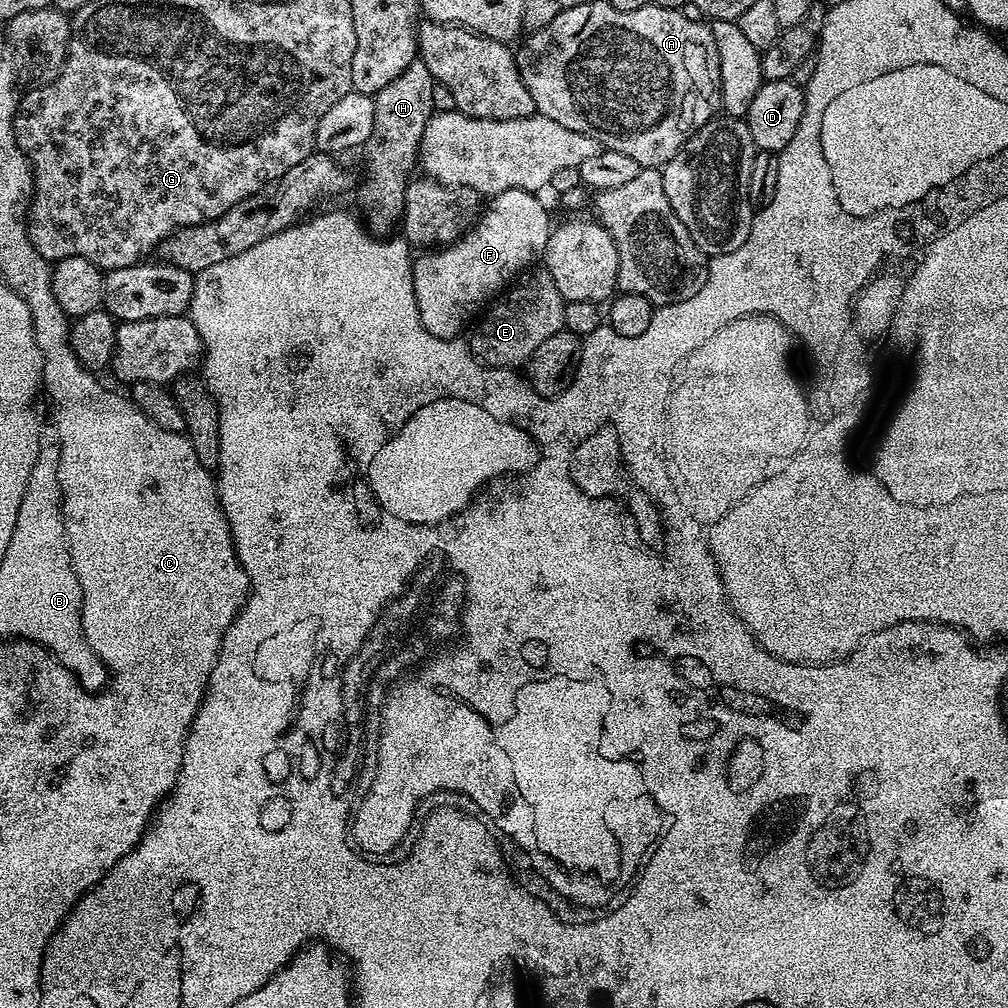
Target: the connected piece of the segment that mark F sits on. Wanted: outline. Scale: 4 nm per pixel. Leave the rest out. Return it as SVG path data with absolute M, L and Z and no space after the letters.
M517 188L500 192L487 201L476 223L459 240L425 251L413 259L414 298L422 326L426 326L430 334L443 340L459 337L464 323L472 315L475 317L501 289L532 266L527 264L535 260L537 263L543 257L550 223L540 198L537 193Z

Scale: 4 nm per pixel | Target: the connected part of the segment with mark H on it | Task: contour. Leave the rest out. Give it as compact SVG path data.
M417 58L410 62L410 66L406 66L406 70L402 70L402 74L398 74L398 78L394 78L394 82L390 82L390 86L382 86L382 90L374 97L374 130L370 130L370 138L366 138L362 149L364 160L368 163L368 177L361 184L359 181L354 192L357 202L368 211L366 224L373 233L391 233L388 231L391 230L392 223L395 220L397 223L404 215L404 195L409 186L408 179L413 175L412 167L417 167L422 134L434 114L432 99L436 84L430 70L426 70L426 66Z

